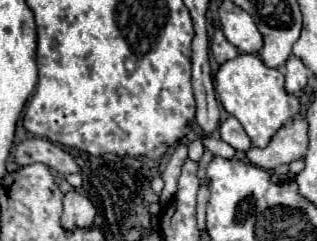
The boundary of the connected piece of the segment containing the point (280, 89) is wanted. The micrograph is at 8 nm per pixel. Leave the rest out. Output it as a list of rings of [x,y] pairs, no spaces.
[[[239,54],[237,58],[221,64],[215,74],[215,92],[223,108],[241,122],[243,130],[257,148],[265,148],[273,134],[289,124],[301,110],[299,100],[285,92],[283,72],[267,68],[255,54]]]

